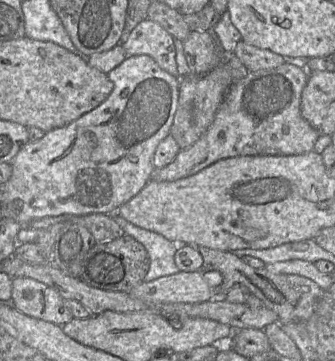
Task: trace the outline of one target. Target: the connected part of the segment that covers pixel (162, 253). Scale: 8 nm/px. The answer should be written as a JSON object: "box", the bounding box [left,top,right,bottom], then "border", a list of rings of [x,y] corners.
{"box":[112,214,180,282],"border":[[[117,214],[112,215],[125,234],[140,242],[148,252],[150,267],[144,282],[150,282],[180,271],[175,263],[175,253],[179,247],[176,243],[158,233],[140,228]]]}

